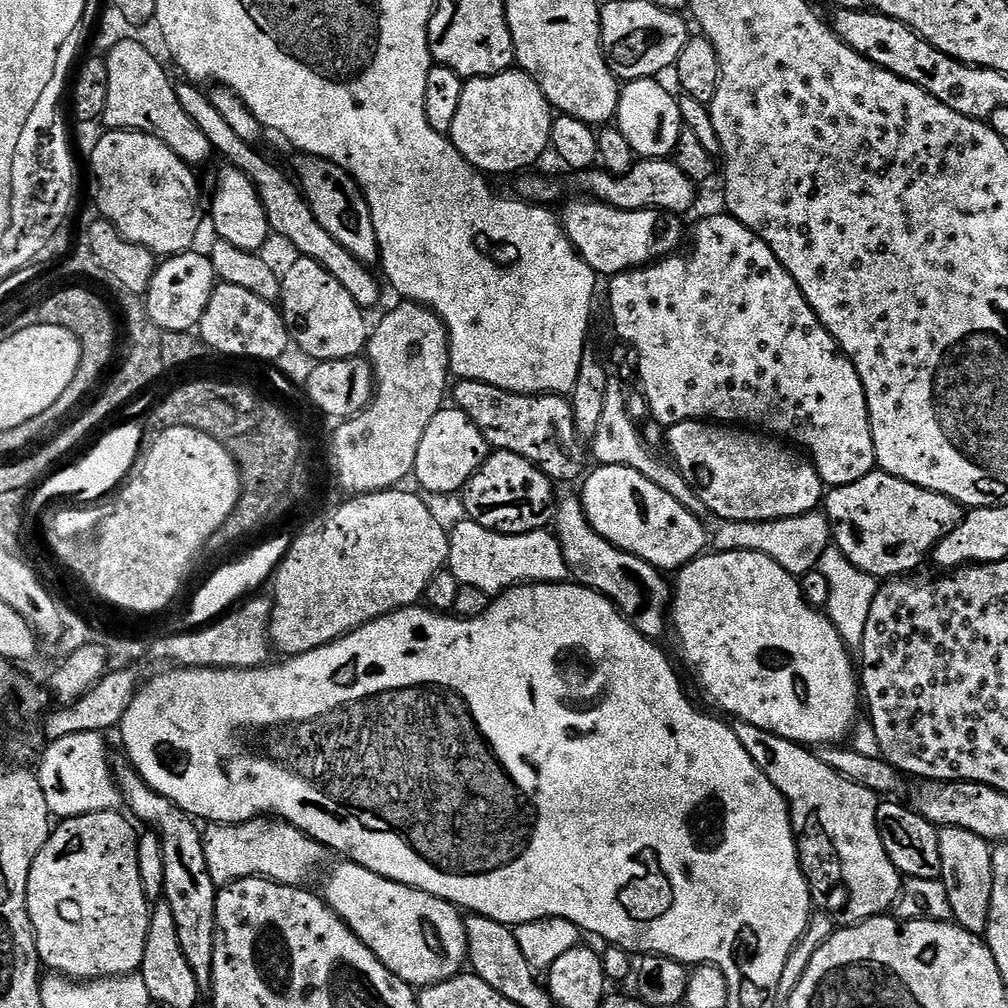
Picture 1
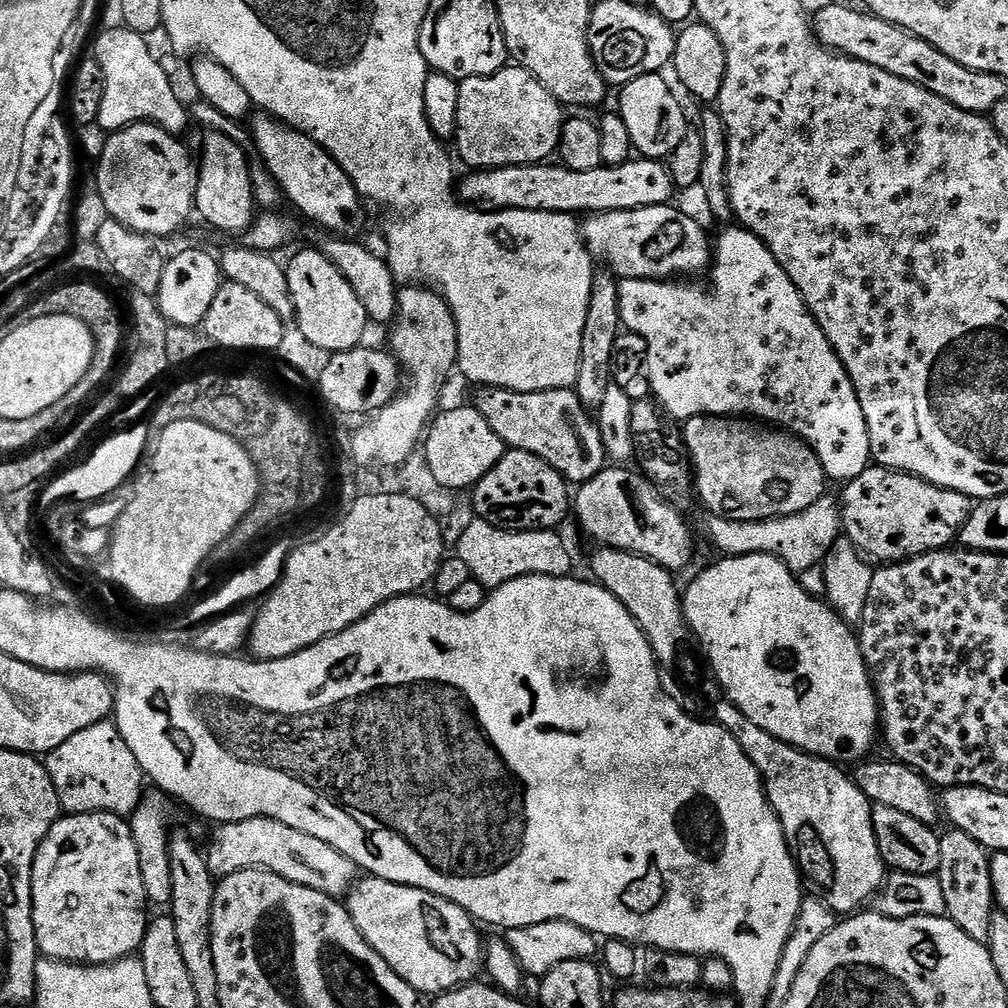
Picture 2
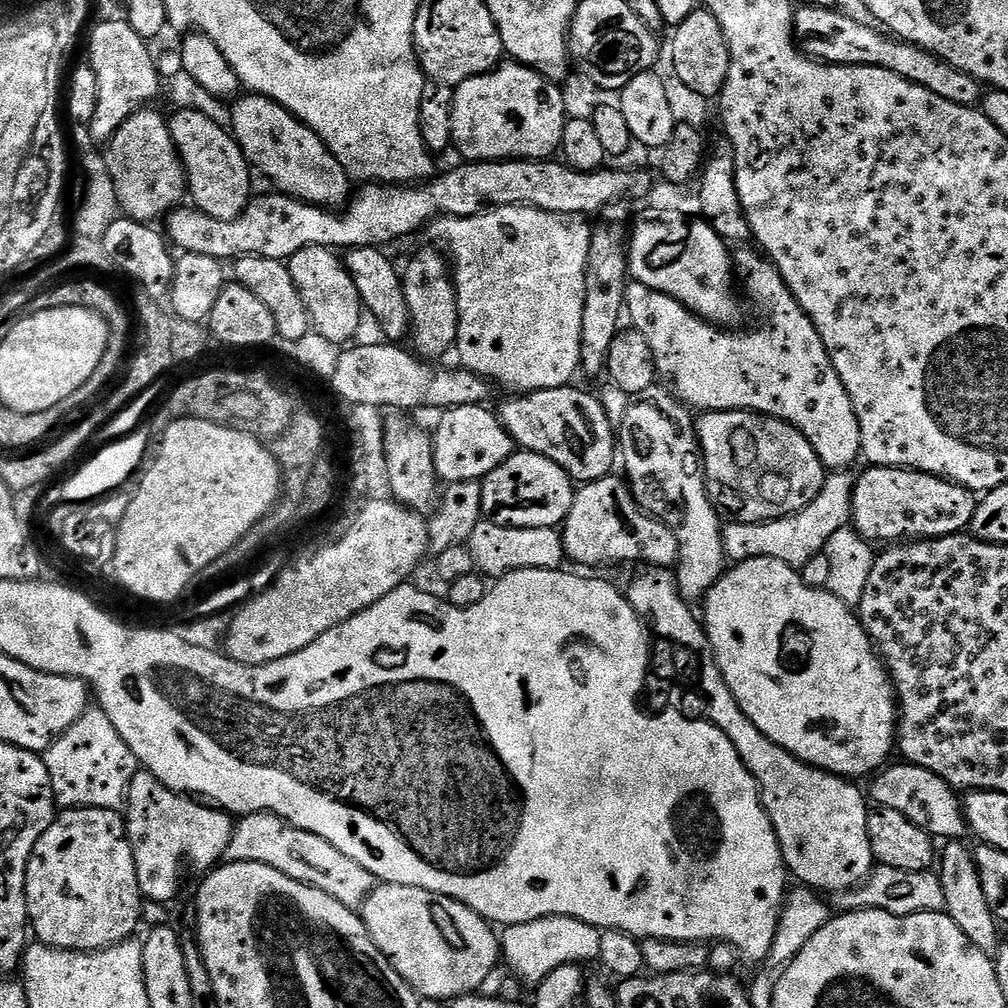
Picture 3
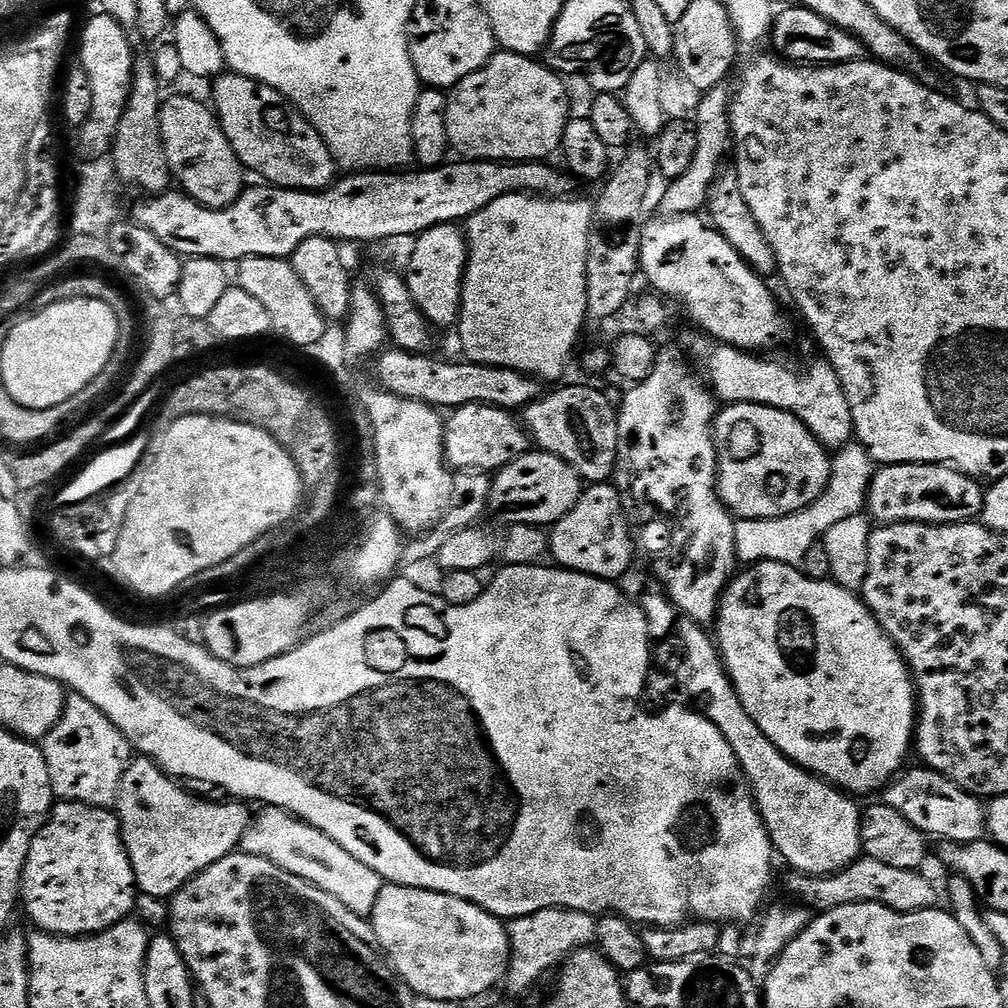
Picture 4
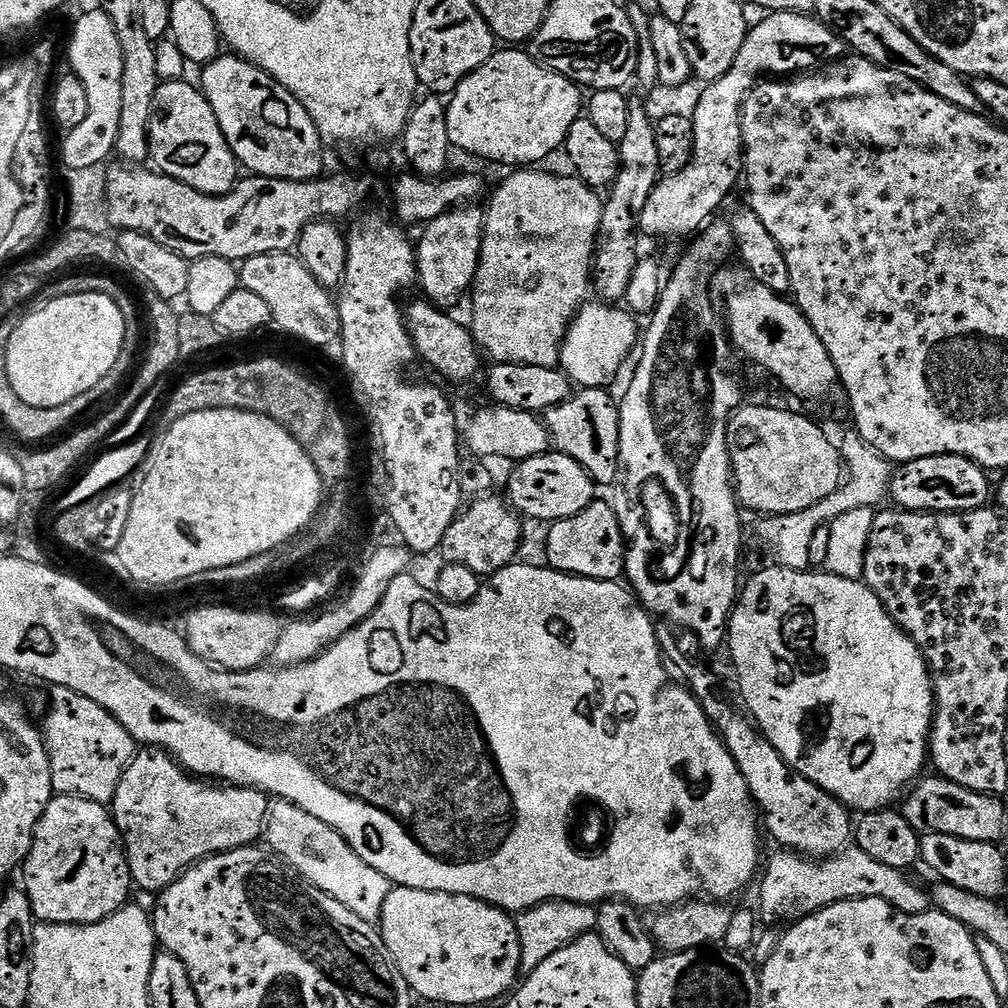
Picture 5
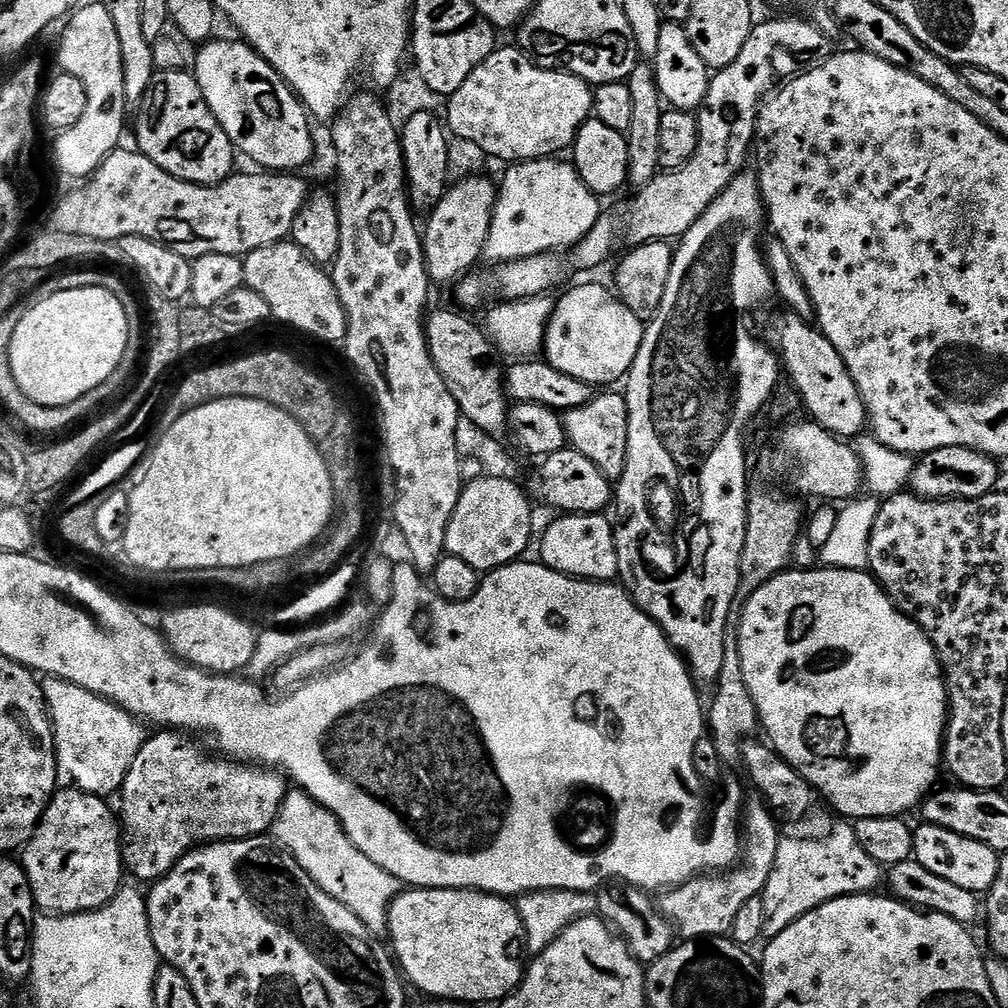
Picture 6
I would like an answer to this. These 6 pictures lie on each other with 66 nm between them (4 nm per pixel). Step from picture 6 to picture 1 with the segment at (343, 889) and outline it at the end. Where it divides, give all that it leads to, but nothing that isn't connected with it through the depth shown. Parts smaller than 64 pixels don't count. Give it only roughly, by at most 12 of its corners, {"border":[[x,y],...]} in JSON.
{"border":[[279,818],[209,823],[218,886],[303,885],[326,849]]}

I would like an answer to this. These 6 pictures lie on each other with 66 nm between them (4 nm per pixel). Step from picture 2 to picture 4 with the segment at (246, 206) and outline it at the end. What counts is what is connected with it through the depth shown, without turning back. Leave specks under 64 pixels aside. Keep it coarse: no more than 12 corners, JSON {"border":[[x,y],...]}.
{"border":[[192,96],[160,106],[179,187],[231,208],[246,169],[213,109]]}

